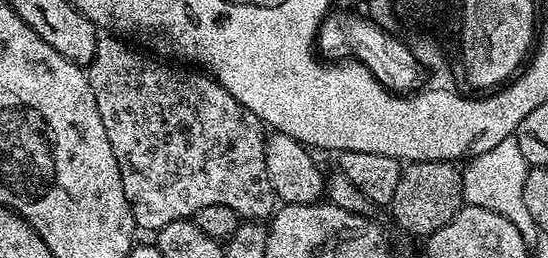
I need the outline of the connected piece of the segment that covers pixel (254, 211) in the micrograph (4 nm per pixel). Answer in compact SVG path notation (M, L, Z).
M100 36L96 39L94 56L86 67L86 73L90 80L90 88L94 88L94 100L98 100L98 116L102 116L102 128L106 128L106 136L110 136L110 148L114 148L114 156L118 160L118 168L122 176L122 188L126 192L126 200L132 209L132 215L137 227L141 231L155 232L161 230L166 224L170 224L179 218L191 219L198 208L210 208L212 204L222 204L226 208L234 208L234 212L244 220L268 220L278 209L278 199L274 188L270 184L270 176L266 172L266 127L250 108L238 104L226 88L222 88L215 78L204 72L197 72L192 68L181 68L176 64L169 64L164 60L157 60L139 49L131 50L127 41L116 36Z

